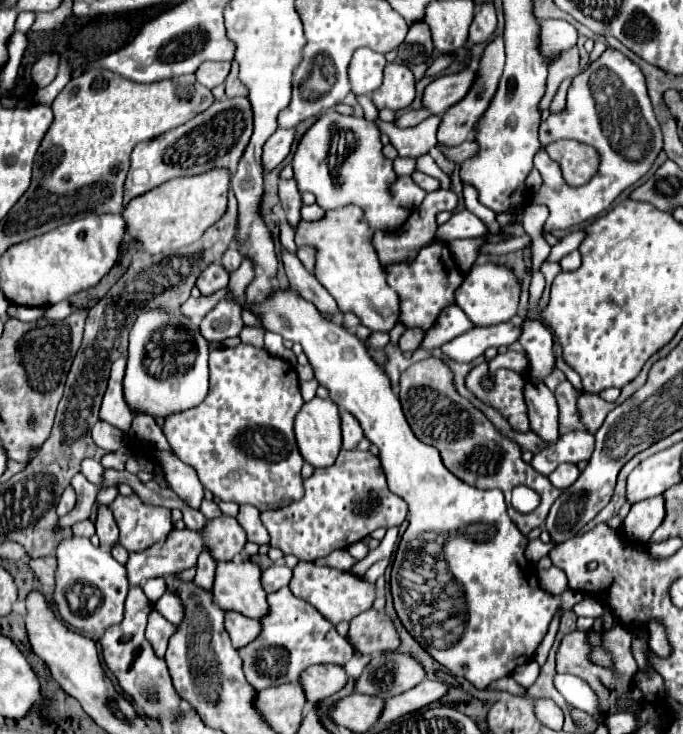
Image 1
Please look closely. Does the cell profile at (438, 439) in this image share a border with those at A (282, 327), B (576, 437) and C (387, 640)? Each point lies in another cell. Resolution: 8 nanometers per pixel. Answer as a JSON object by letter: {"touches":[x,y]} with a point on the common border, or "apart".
{"A":{"touches":[455,475]},"B":{"touches":[537,471]},"C":"apart"}

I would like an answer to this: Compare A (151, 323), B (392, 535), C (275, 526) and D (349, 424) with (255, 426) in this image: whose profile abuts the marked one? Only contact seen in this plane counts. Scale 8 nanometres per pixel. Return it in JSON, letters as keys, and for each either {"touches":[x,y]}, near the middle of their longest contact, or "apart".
{"A":{"touches":[204,396]},"B":"apart","C":{"touches":[287,503]},"D":"apart"}

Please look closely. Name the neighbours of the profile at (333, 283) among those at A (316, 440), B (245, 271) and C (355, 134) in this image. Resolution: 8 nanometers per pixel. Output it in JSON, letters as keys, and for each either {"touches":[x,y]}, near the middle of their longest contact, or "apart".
{"A":"apart","B":"apart","C":{"touches":[355,206]}}

